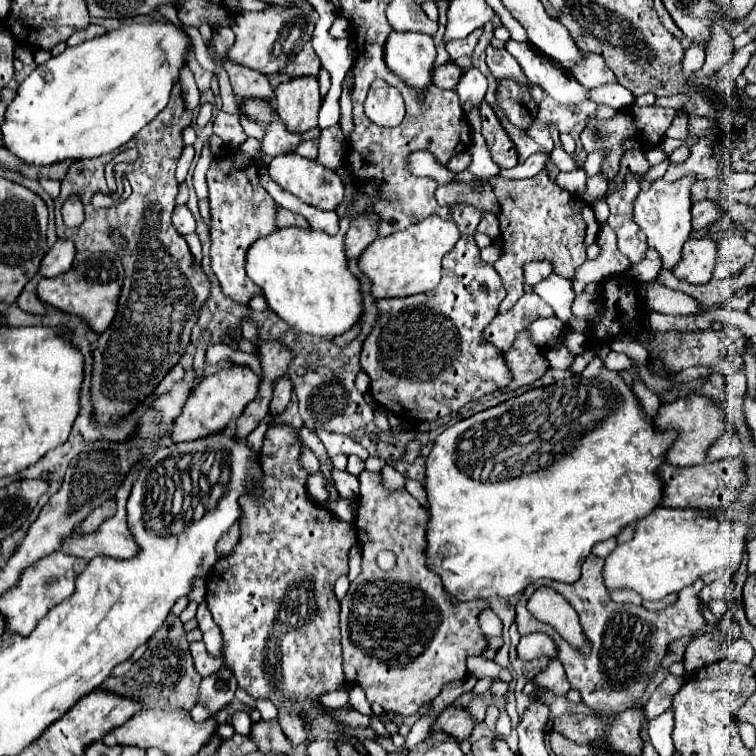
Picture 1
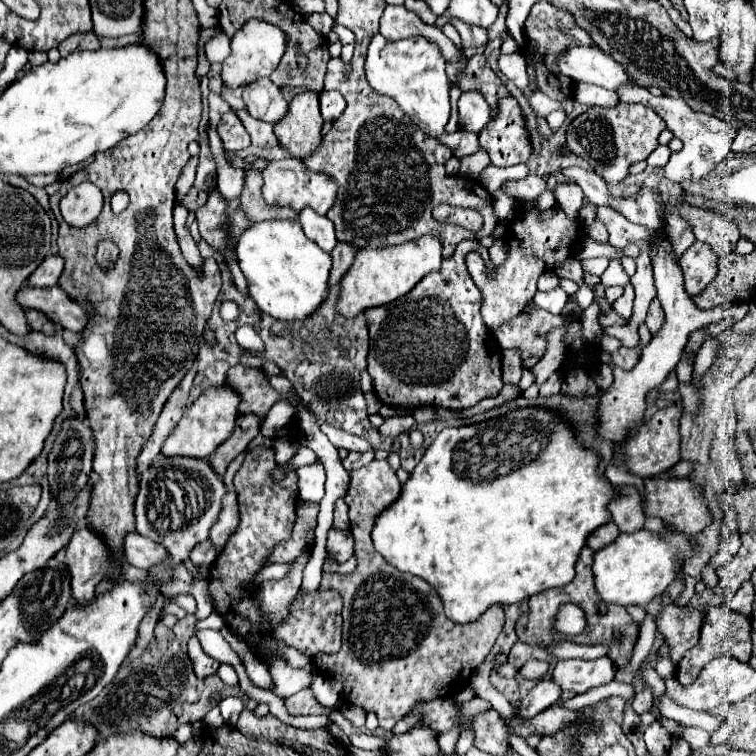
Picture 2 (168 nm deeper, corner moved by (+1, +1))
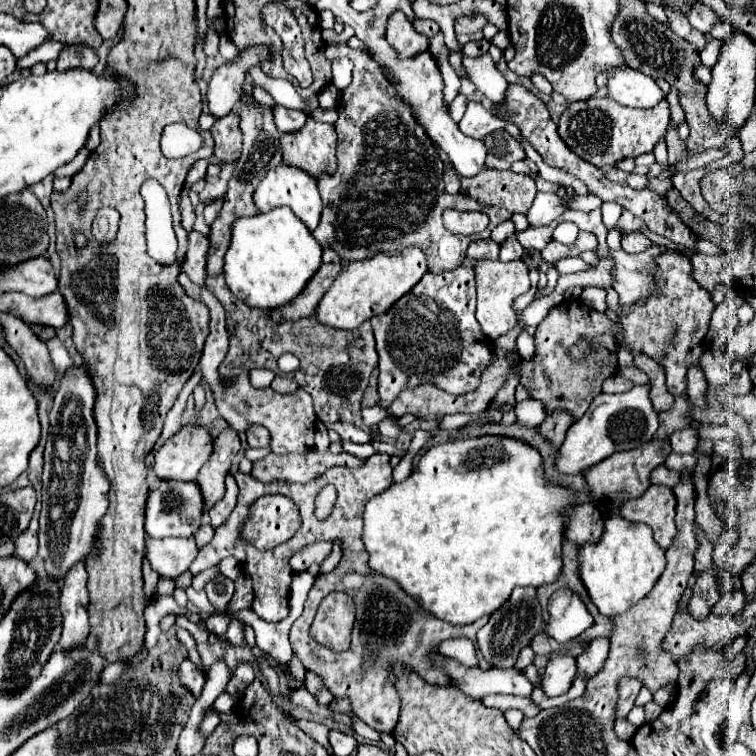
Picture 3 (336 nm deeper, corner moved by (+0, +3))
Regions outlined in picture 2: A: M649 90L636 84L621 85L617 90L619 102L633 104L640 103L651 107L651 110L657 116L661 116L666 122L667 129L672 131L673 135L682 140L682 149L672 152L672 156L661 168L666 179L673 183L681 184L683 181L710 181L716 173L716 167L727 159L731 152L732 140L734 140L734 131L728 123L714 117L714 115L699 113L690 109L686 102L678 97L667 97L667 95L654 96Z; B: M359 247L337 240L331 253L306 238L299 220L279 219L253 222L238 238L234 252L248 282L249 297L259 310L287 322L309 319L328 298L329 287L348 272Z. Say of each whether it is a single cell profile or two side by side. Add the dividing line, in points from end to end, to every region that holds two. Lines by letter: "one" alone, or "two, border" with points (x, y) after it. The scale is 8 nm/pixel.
A: one
B: two, border (331, 253), (332, 262), (328, 277), (329, 286)

